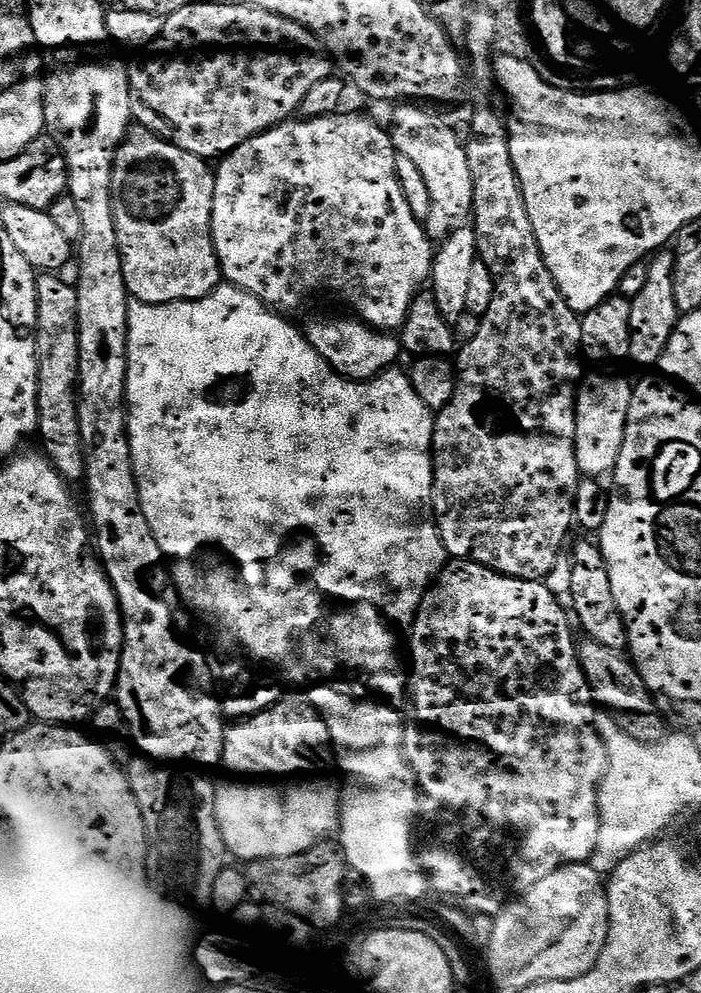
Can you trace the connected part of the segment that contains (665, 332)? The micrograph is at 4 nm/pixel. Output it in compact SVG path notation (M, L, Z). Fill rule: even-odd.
M661 250L655 253L648 266L644 285L641 288L639 286L630 300L632 309L630 310L630 350L628 351L628 360L636 363L640 368L648 368L644 370L652 370L659 365L678 319L672 282L672 273L676 270L675 251Z

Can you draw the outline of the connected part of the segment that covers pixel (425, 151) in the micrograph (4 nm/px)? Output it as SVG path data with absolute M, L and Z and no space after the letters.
M419 107L401 108L404 108L400 112L401 120L390 128L392 147L400 160L409 160L418 168L418 174L422 174L426 190L430 190L426 235L433 242L443 242L472 220L474 184L470 178L464 144L456 141L456 136L450 129L435 124L428 116L423 116Z

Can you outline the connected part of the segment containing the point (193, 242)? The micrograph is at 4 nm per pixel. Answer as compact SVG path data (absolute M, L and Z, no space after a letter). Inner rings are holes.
M133 135L121 144L116 159L112 161L114 230L129 297L150 305L191 304L194 300L204 300L216 291L222 280L216 247L212 245L212 207L216 185L213 169L208 169L211 167L203 160L185 159L154 135L139 135Z

